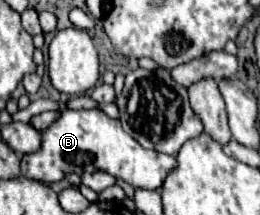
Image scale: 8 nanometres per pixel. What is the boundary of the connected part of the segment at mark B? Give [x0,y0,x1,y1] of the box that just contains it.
[22,110,176,190]

